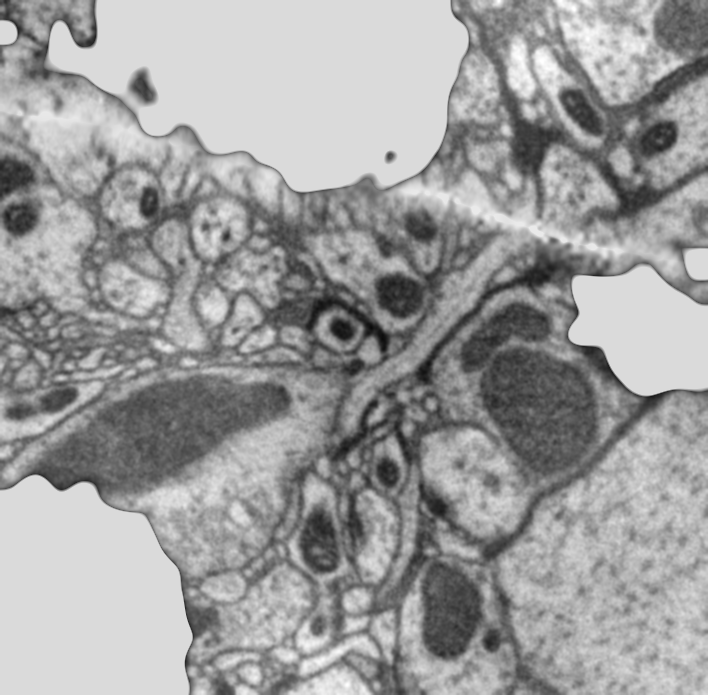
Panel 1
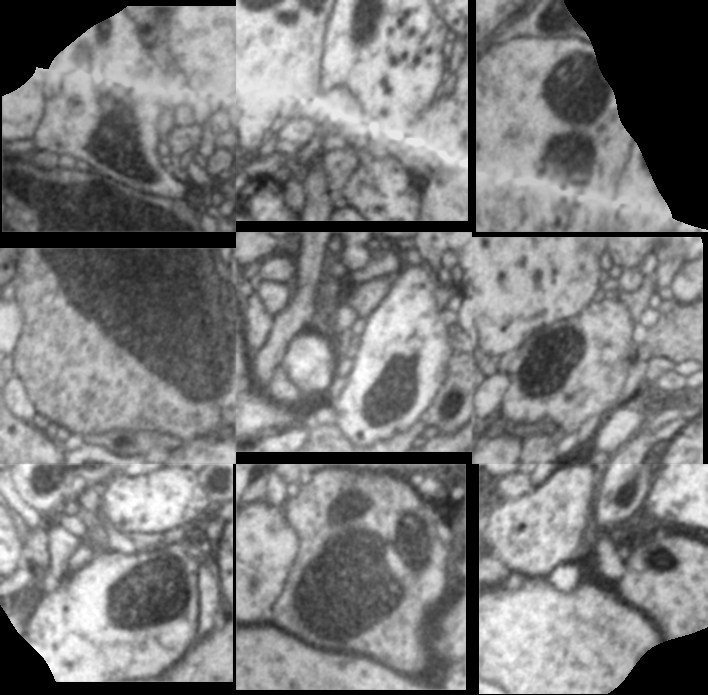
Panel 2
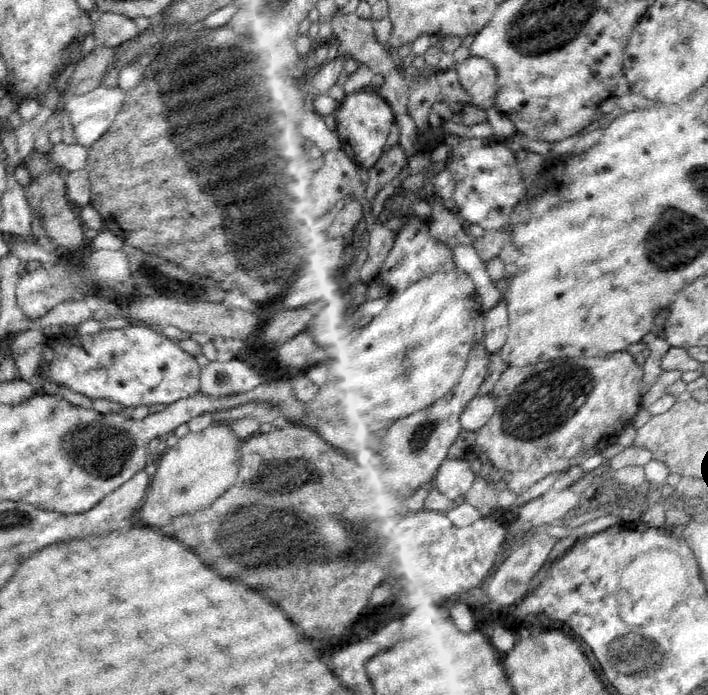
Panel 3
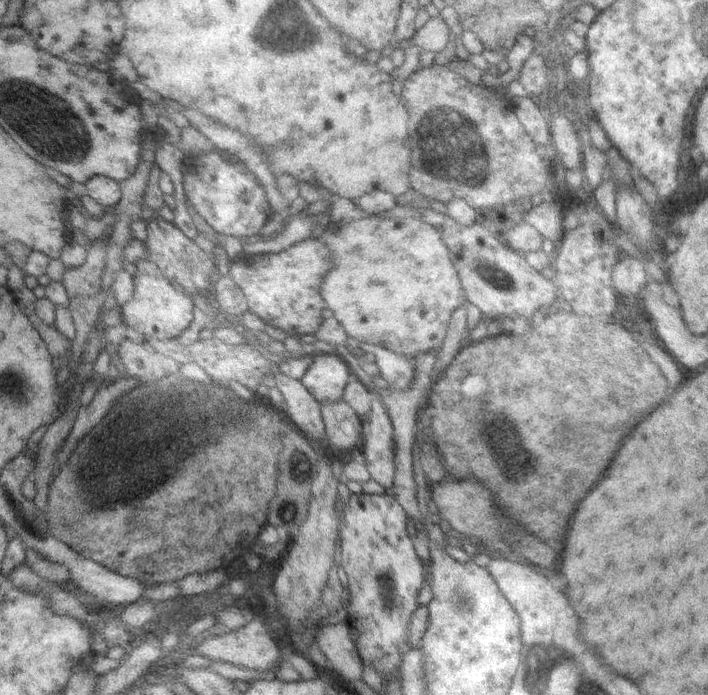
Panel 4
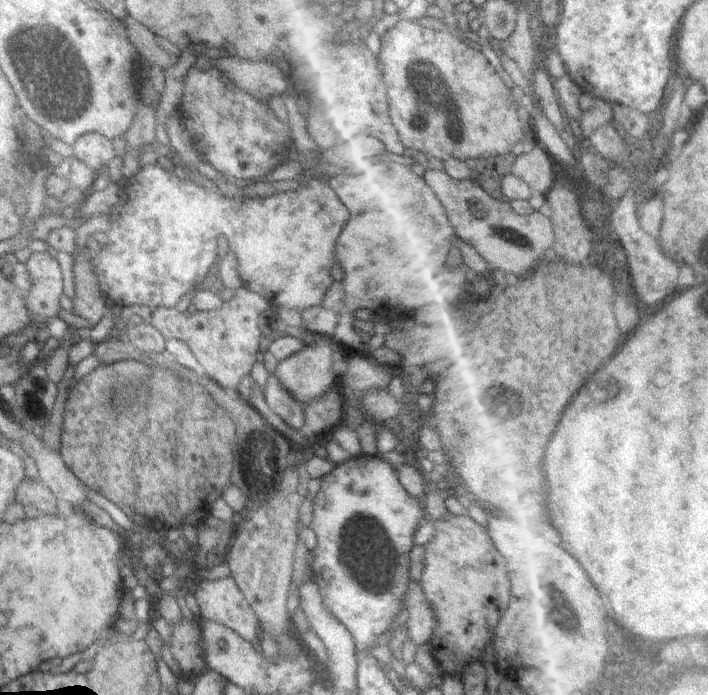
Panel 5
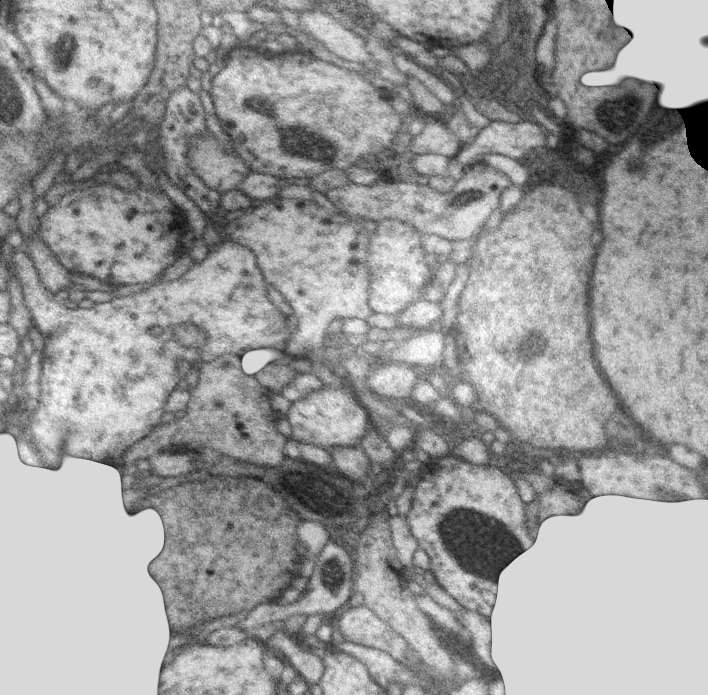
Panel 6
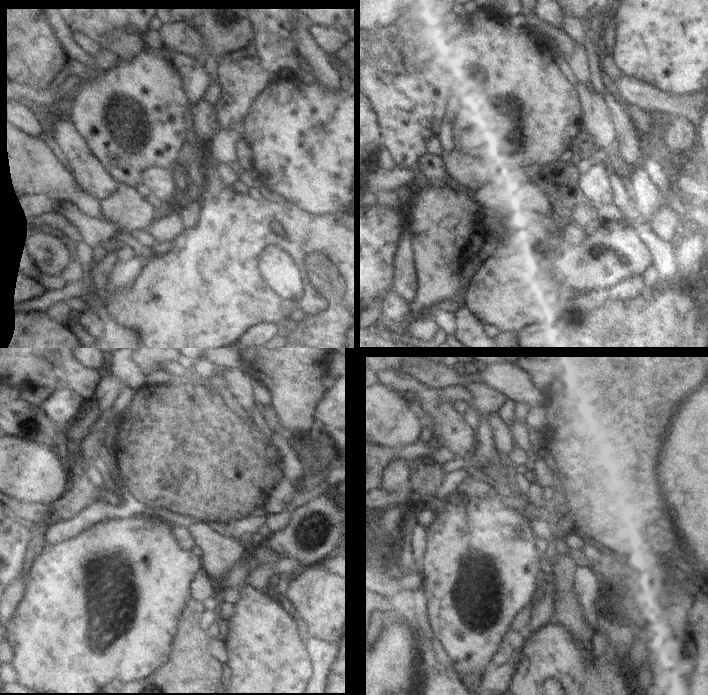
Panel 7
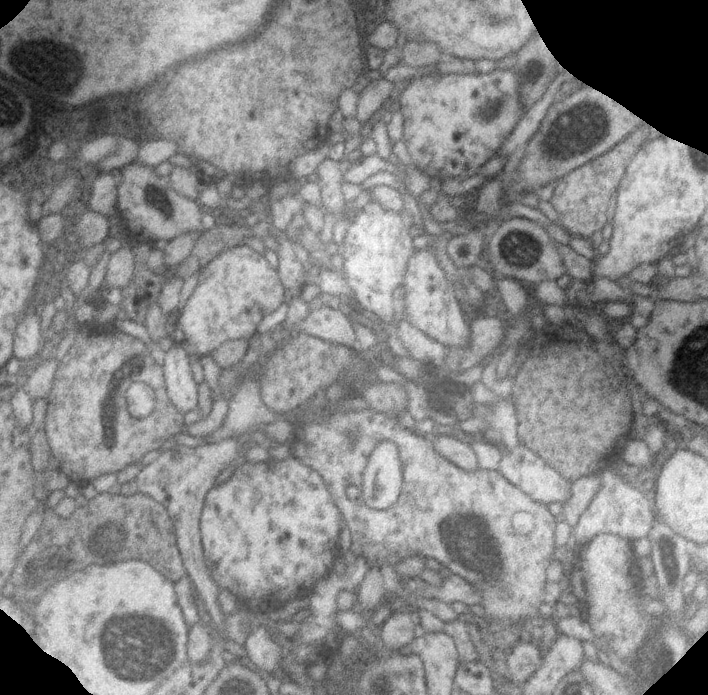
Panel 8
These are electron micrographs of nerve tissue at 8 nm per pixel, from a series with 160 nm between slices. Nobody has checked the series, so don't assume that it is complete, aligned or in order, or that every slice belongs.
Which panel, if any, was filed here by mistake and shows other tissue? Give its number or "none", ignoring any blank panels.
none

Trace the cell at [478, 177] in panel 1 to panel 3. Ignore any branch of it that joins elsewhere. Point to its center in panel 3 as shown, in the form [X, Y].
[453, 480]

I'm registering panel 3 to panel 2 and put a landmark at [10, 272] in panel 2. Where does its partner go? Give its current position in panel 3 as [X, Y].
[116, 82]

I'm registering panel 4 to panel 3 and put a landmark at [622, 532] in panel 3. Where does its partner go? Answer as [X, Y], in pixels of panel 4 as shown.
[596, 51]

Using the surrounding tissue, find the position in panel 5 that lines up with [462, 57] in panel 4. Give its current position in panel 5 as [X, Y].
[444, 1]

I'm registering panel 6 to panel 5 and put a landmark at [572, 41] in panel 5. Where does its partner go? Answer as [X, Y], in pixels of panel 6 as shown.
[403, 6]

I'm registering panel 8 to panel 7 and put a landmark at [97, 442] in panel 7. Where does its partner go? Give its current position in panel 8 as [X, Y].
[624, 465]

